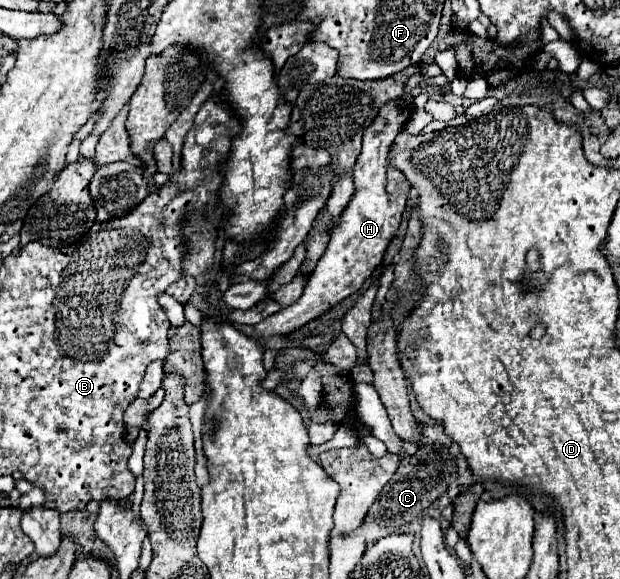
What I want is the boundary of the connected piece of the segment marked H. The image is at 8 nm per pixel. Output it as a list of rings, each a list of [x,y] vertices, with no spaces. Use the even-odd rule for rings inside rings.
[[[394,100],[394,102],[388,102],[386,106],[382,106],[376,120],[370,124],[370,128],[366,128],[366,134],[362,138],[362,152],[354,164],[356,190],[330,234],[326,254],[322,254],[322,258],[318,260],[318,266],[310,274],[304,294],[292,306],[280,310],[278,314],[272,314],[270,318],[264,318],[260,324],[254,326],[254,330],[260,338],[286,336],[286,334],[302,328],[310,320],[316,320],[326,310],[336,306],[340,300],[354,294],[364,284],[364,280],[374,272],[374,268],[382,262],[382,256],[400,226],[402,212],[404,212],[408,192],[410,192],[410,182],[396,168],[391,167],[388,160],[388,150],[390,150],[400,128],[405,126],[408,116],[410,116],[410,108],[406,108],[406,106],[402,108]],[[394,194],[398,198],[406,196],[404,202],[400,204],[400,200],[396,200]]]

